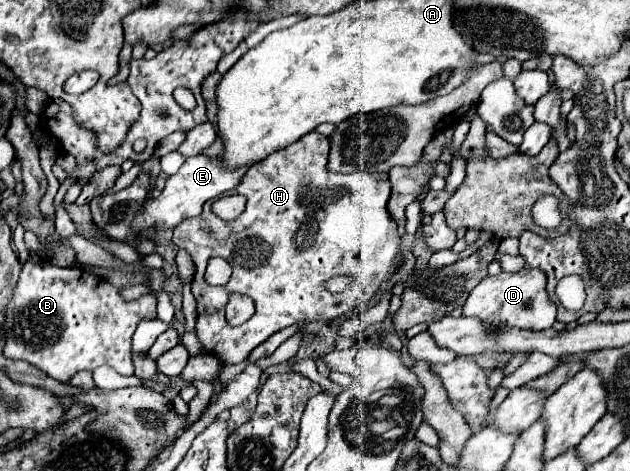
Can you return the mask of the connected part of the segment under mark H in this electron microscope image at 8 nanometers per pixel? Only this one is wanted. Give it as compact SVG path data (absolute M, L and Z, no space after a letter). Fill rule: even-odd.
M315 130L305 134L301 140L297 140L295 144L279 150L279 152L273 152L267 156L267 160L261 160L257 164L253 164L247 174L243 176L243 180L239 182L239 186L235 190L231 190L229 194L243 194L247 198L247 208L241 216L237 216L235 220L227 222L227 220L221 220L219 216L215 216L215 212L211 210L211 204L215 200L207 200L203 204L203 212L201 216L195 216L195 218L187 218L183 220L177 228L175 228L175 234L173 234L173 242L179 246L179 248L185 248L191 256L193 256L193 262L195 262L195 276L193 276L193 284L191 284L191 290L193 290L193 296L197 300L197 322L195 322L195 334L199 338L199 342L203 344L205 352L207 354L213 354L217 356L217 360L221 362L223 368L227 366L233 366L233 364L241 364L249 358L249 354L259 346L263 344L269 336L273 336L275 332L295 324L297 320L307 320L307 322L315 322L315 320L327 320L327 318L337 318L337 316L345 316L349 312L353 312L359 304L367 304L379 290L381 290L381 284L387 282L395 270L397 270L397 264L401 260L401 236L397 234L397 226L395 226L395 220L391 218L391 214L387 214L387 198L391 194L391 186L389 186L389 176L387 174L369 174L369 172L353 172L353 174L333 174L327 170L327 154L329 154L329 140L321 134L317 134ZM213 256L221 256L225 258L231 268L233 268L233 274L229 278L229 282L225 286L211 286L205 282L205 266L207 266L207 260L213 258ZM335 276L349 276L351 278L351 284L347 286L345 292L341 294L331 294L327 288L325 288L325 282L329 282L331 278ZM229 294L245 294L249 298L253 298L255 302L255 308L257 308L257 318L249 318L245 324L241 326L231 326L225 318L225 306L229 302Z

